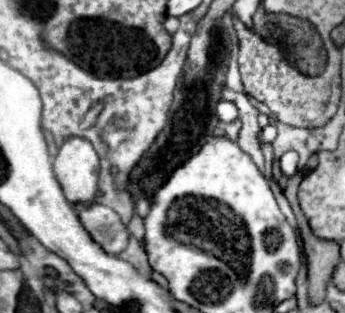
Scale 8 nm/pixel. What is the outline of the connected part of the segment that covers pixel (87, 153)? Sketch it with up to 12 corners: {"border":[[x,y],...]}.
{"border":[[70,136],[54,158],[68,202],[98,192],[98,154]]}

